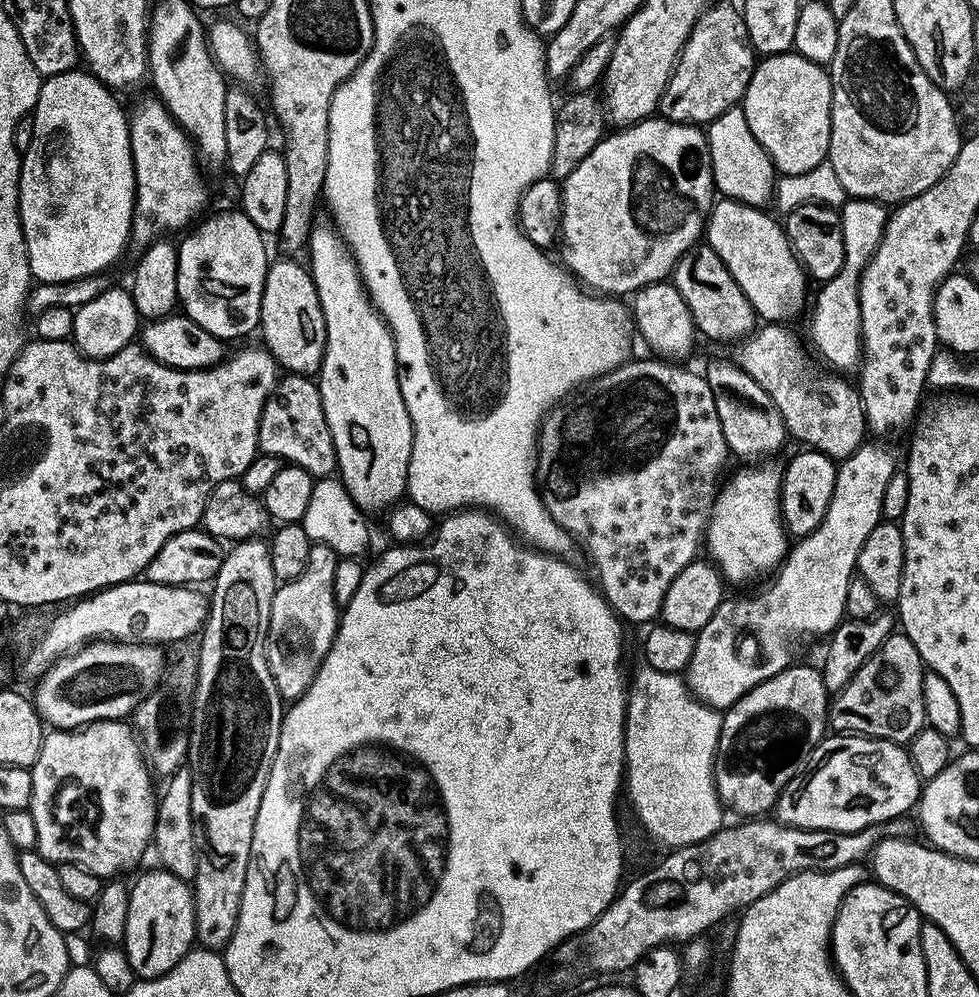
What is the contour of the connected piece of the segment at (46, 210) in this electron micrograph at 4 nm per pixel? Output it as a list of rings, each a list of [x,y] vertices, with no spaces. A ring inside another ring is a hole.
[[[87,70],[54,74],[47,77],[40,85],[38,102],[30,113],[36,119],[34,138],[30,138],[30,146],[22,153],[20,161],[20,220],[30,270],[33,277],[41,284],[65,284],[68,280],[80,280],[84,276],[99,276],[107,273],[107,268],[123,254],[124,247],[129,247],[132,235],[132,215],[136,209],[136,171],[128,133],[130,120],[126,115],[126,108],[124,112],[123,106],[116,101],[116,96],[117,93],[113,89],[108,88],[97,76],[93,76]]]

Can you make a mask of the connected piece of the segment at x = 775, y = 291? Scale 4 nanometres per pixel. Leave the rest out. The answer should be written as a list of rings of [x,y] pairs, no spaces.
[[[728,197],[717,199],[708,215],[704,240],[722,258],[723,264],[730,270],[731,277],[746,294],[747,300],[761,321],[784,322],[787,321],[786,318],[796,315],[803,308],[806,300],[806,282],[808,283],[807,273],[800,260],[793,254],[781,223],[764,213],[761,207]]]

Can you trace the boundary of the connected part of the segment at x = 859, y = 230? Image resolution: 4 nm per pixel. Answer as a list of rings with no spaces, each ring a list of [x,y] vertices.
[[[845,199],[839,209],[842,222],[842,242],[846,246],[842,270],[832,280],[825,281],[814,300],[810,320],[810,338],[815,348],[832,366],[840,370],[855,369],[862,360],[860,280],[864,268],[882,242],[888,224],[889,209],[879,200]]]

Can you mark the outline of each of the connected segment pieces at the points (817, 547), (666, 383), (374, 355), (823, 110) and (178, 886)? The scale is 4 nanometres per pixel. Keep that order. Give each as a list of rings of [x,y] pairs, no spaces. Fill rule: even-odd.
[[[865,442],[856,452],[850,454],[844,460],[839,461],[837,472],[837,481],[834,482],[833,497],[830,498],[829,508],[826,510],[825,517],[812,533],[803,538],[797,539],[795,543],[789,547],[788,555],[783,564],[776,569],[772,580],[765,586],[761,592],[756,592],[753,596],[736,596],[733,598],[726,598],[718,606],[718,610],[714,610],[714,615],[710,617],[710,622],[706,622],[706,626],[702,626],[700,632],[695,633],[696,641],[694,642],[694,654],[690,658],[686,669],[686,683],[692,695],[697,700],[701,700],[704,704],[709,704],[717,710],[727,710],[730,706],[734,706],[738,702],[738,698],[742,698],[750,690],[754,690],[754,686],[758,686],[762,682],[766,682],[766,678],[774,678],[774,674],[778,674],[783,668],[789,667],[793,663],[794,657],[792,655],[796,652],[796,647],[803,642],[807,636],[824,636],[827,637],[830,633],[838,627],[845,619],[846,613],[844,607],[846,606],[846,590],[850,586],[852,577],[857,575],[856,563],[858,562],[858,550],[862,550],[866,538],[870,535],[870,530],[874,530],[874,526],[882,523],[880,516],[884,512],[884,499],[888,496],[888,483],[892,480],[892,475],[896,472],[896,460],[892,457],[892,452],[888,448],[883,448],[883,443]]]
[[[660,358],[652,360],[629,359],[619,364],[614,370],[596,376],[586,384],[581,384],[575,392],[568,393],[560,403],[556,404],[544,415],[538,429],[538,447],[534,461],[534,472],[538,477],[538,487],[544,497],[546,510],[560,523],[577,541],[584,543],[590,559],[596,563],[596,570],[600,574],[599,587],[602,595],[611,606],[613,612],[621,621],[648,626],[659,617],[662,602],[666,598],[666,590],[670,590],[670,582],[692,560],[697,559],[699,548],[701,551],[708,521],[712,518],[718,502],[720,481],[718,478],[724,468],[730,451],[724,440],[722,426],[714,403],[714,394],[701,373],[686,370],[683,365],[665,362]]]
[[[313,227],[306,245],[307,254],[312,281],[318,290],[318,302],[322,306],[322,318],[326,322],[326,346],[320,363],[318,383],[326,422],[334,438],[338,479],[357,507],[368,514],[383,513],[405,499],[408,467],[412,457],[412,423],[406,402],[402,402],[396,339],[392,337],[392,329],[368,296],[356,259],[335,227]]]
[[[795,51],[761,59],[751,75],[750,86],[740,103],[746,122],[777,171],[785,176],[797,176],[816,169],[828,156],[830,126],[832,125],[832,80],[827,69]]]
[[[163,870],[155,871],[144,872],[136,881],[131,881],[130,914],[126,914],[126,930],[122,941],[124,953],[130,958],[130,966],[134,966],[137,977],[145,980],[153,980],[156,976],[166,974],[197,943],[196,903],[189,881],[180,880]]]

